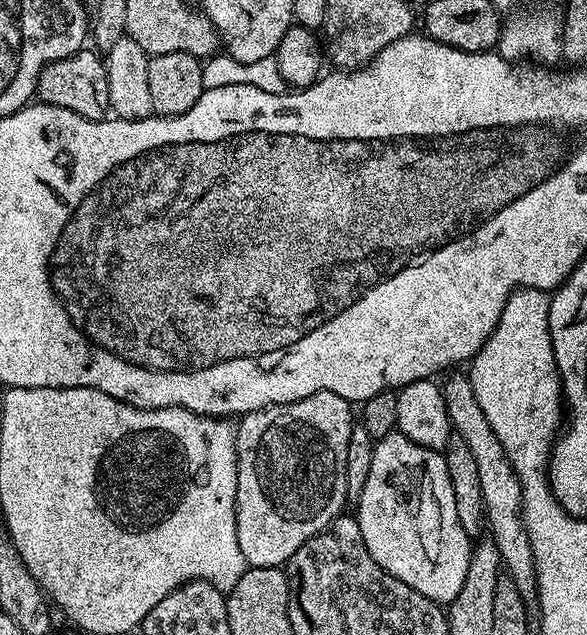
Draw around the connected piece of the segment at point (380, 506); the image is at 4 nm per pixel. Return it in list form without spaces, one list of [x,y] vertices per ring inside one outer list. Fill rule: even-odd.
[[[443,455],[438,459],[376,459],[376,463],[370,461],[370,477],[366,477],[366,489],[362,489],[362,497],[359,503],[355,504],[354,518],[358,521],[362,541],[370,553],[370,557],[374,557],[374,561],[378,561],[378,565],[382,565],[382,569],[386,569],[386,573],[398,577],[398,581],[406,581],[406,585],[410,585],[410,589],[418,589],[418,593],[422,593],[422,597],[430,597],[435,603],[441,605],[452,603],[454,597],[458,597],[458,593],[462,593],[462,581],[466,581],[473,544],[458,521],[458,509],[454,509],[454,489],[448,472],[448,462],[444,460]]]

